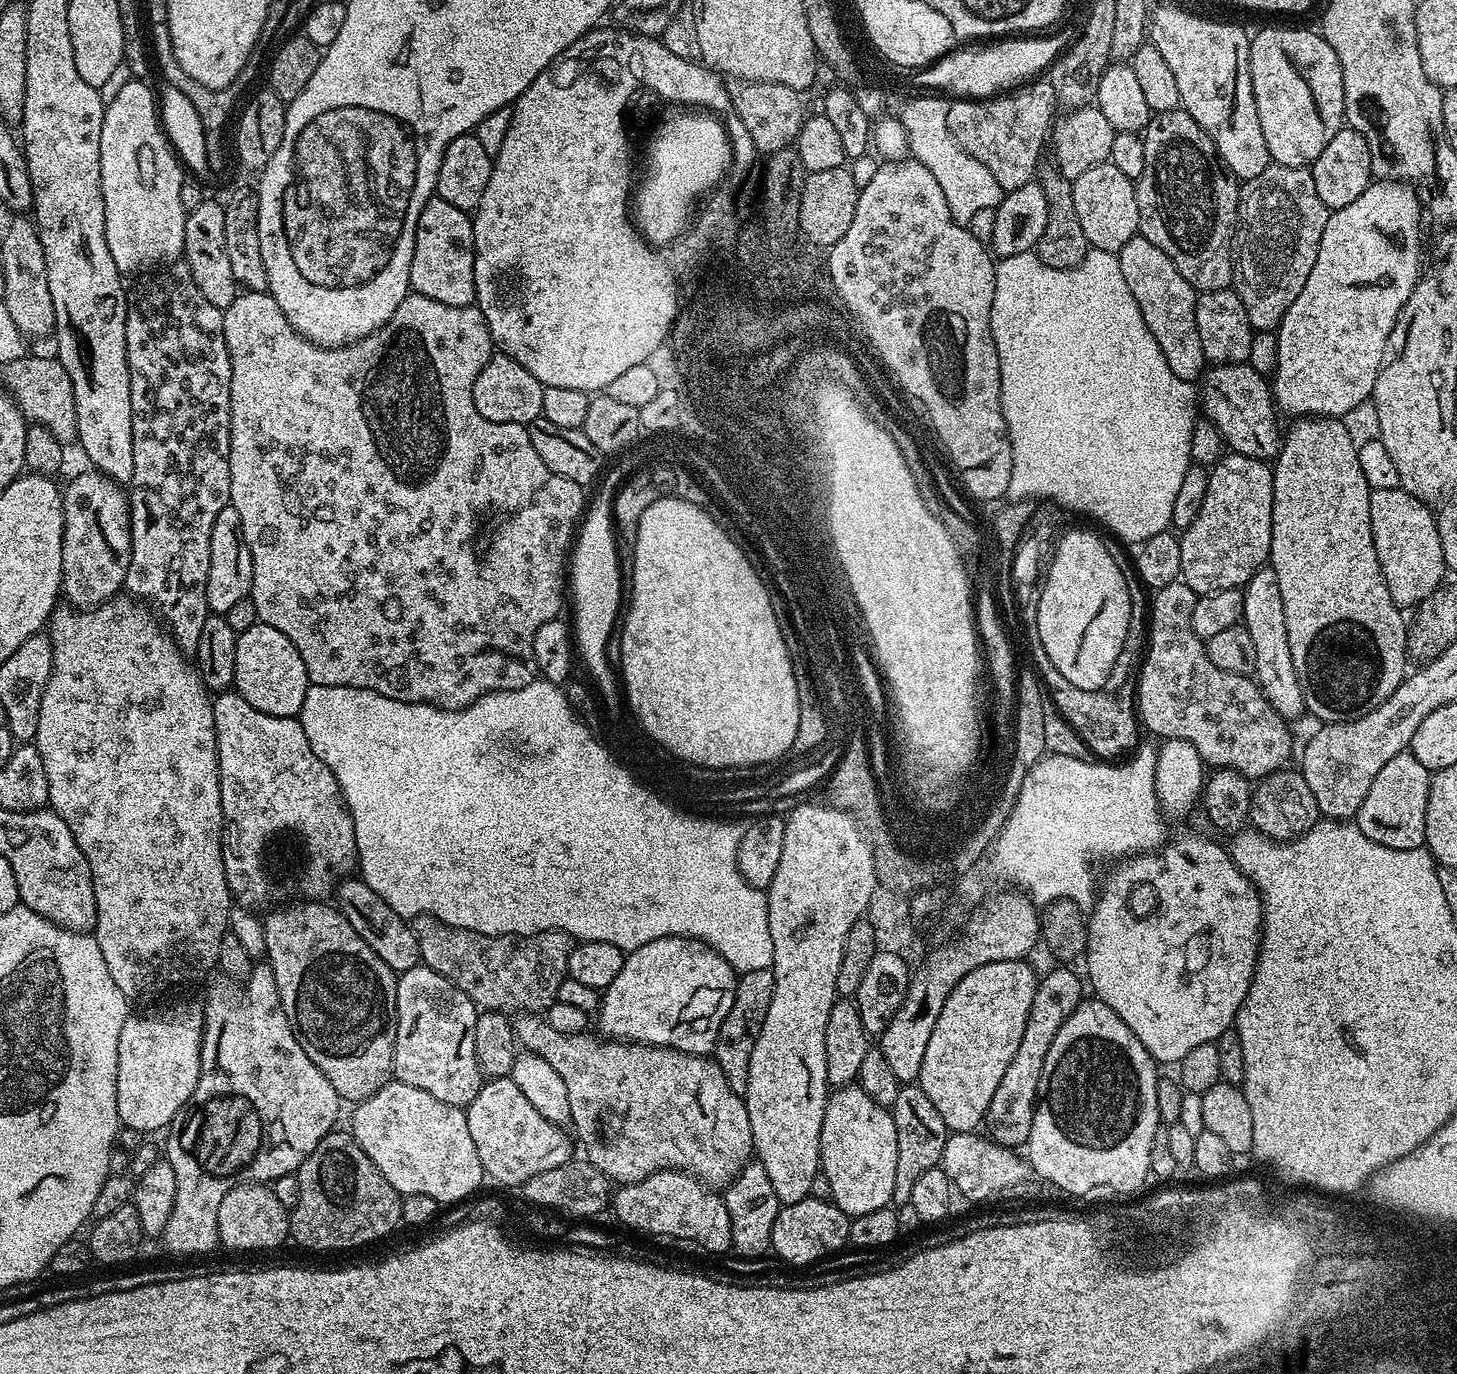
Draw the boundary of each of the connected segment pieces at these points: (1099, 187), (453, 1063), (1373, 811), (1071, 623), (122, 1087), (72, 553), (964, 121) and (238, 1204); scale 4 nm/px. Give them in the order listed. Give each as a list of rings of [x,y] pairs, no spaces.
[[[1105,162],[1090,166],[1086,174],[1078,174],[1078,178],[1071,183],[1074,214],[1089,245],[1103,252],[1119,254],[1122,246],[1126,246],[1126,242],[1130,242],[1130,238],[1137,236],[1140,230],[1140,211],[1134,181],[1126,178],[1118,166]]]
[[[417,966],[396,977],[396,1045],[392,1059],[392,1076],[406,1086],[426,1090],[430,1098],[464,1108],[478,1094],[482,1073],[474,1054],[474,1026],[478,1009],[475,1002],[433,968]]]
[[[1410,750],[1390,758],[1390,762],[1378,770],[1378,778],[1370,782],[1370,794],[1366,794],[1366,802],[1362,802],[1354,818],[1356,827],[1362,830],[1362,834],[1366,834],[1366,838],[1370,838],[1370,842],[1378,842],[1390,850],[1425,847],[1429,783],[1428,768],[1422,766],[1422,762],[1418,762]]]
[[[1076,528],[1073,532],[1068,532],[1064,537],[1059,537],[1058,543],[1055,545],[1052,553],[1052,562],[1048,565],[1048,574],[1044,577],[1044,588],[1040,592],[1040,601],[1036,604],[1038,610],[1037,626],[1038,634],[1042,638],[1042,646],[1046,650],[1046,654],[1050,656],[1050,662],[1058,668],[1059,673],[1072,682],[1074,686],[1080,687],[1084,691],[1098,692],[1105,687],[1107,680],[1113,679],[1112,668],[1118,662],[1118,654],[1124,649],[1126,642],[1127,627],[1130,626],[1131,602],[1130,590],[1128,589],[1129,577],[1125,575],[1121,568],[1114,562],[1114,558],[1110,556],[1105,541],[1096,537],[1092,532],[1083,532],[1082,529]]]
[[[172,1008],[157,1016],[129,1015],[118,1040],[116,1101],[120,1123],[136,1132],[167,1129],[190,1098],[200,1077],[204,1014],[197,1008]]]
[[[95,470],[87,471],[62,488],[62,596],[76,610],[99,608],[121,591],[132,553],[130,500],[125,489]]]
[[[1036,78],[1007,94],[997,94],[991,98],[957,98],[948,106],[948,125],[954,137],[970,155],[978,158],[994,178],[998,178],[998,184],[1004,188],[1005,193],[1018,190],[1022,186],[1033,183],[1042,160],[1040,155],[1046,152],[1046,141],[1054,128],[1054,117],[1058,112],[1055,88],[1051,86],[1048,78]]]
[[[243,1184],[230,1190],[222,1198],[216,1217],[220,1244],[236,1252],[264,1252],[278,1247],[290,1236],[290,1212],[275,1198],[273,1189],[263,1184]]]

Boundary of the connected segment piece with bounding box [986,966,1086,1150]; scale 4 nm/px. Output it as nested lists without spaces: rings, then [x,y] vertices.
[[[1056,966],[1037,979],[1034,1002],[1030,1004],[1030,1018],[1026,1018],[1026,1030],[1022,1030],[1022,1042],[1018,1042],[1018,1051],[1010,1061],[1010,1066],[1006,1066],[1006,1074],[1002,1074],[998,1090],[994,1090],[994,1098],[990,1098],[986,1132],[1004,1148],[1016,1150],[1019,1144],[1020,1147],[1027,1145],[1036,1109],[1038,1078],[1042,1078],[1042,1066],[1046,1062],[1046,1054],[1050,1054],[1050,1042],[1054,1042],[1054,1034],[1062,1030],[1062,1024],[1085,999],[1086,988],[1084,992],[1079,978],[1071,970],[1068,966]]]

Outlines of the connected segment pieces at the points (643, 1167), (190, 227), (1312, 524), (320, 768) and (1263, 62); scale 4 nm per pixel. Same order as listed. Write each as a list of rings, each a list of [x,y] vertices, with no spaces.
[[[540,1014],[517,1015],[514,1020],[514,1031],[517,1045],[524,1052],[532,1052],[536,1056],[541,1056],[550,1066],[554,1066],[554,1070],[558,1070],[558,1074],[562,1074],[562,1082],[566,1082],[566,1094],[570,1098],[571,1127],[576,1128],[577,1138],[584,1143],[585,1153],[583,1152],[583,1155],[588,1163],[593,1164],[603,1176],[608,1177],[609,1181],[623,1186],[644,1180],[655,1172],[671,1170],[673,1172],[685,1172],[688,1176],[699,1180],[701,1184],[707,1184],[713,1190],[723,1190],[731,1184],[732,1179],[738,1175],[745,1161],[753,1155],[752,1131],[750,1130],[748,1111],[743,1099],[730,1090],[726,1076],[716,1065],[715,1059],[709,1058],[707,1055],[691,1056],[688,1052],[679,1052],[677,1048],[657,1048],[649,1044],[633,1044],[631,1042],[601,1042],[595,1035],[592,1037],[592,1034],[578,1036],[558,1034],[558,1030],[554,1030],[554,1026],[550,1026],[547,1019]]]
[[[206,198],[198,210],[185,215],[182,260],[187,264],[198,290],[202,290],[202,298],[206,298],[210,306],[223,310],[230,306],[230,302],[234,302],[238,285],[234,270],[230,270],[230,257],[226,255],[226,214],[221,201]]]
[[[1300,418],[1295,421],[1296,424],[1292,430],[1283,437],[1280,445],[1280,455],[1274,461],[1272,468],[1272,481],[1274,482],[1274,502],[1272,503],[1272,537],[1270,538],[1271,550],[1268,552],[1268,560],[1270,566],[1274,570],[1274,574],[1278,574],[1278,594],[1282,594],[1282,606],[1286,614],[1286,634],[1290,634],[1290,654],[1294,654],[1294,670],[1300,679],[1302,686],[1302,694],[1304,695],[1304,707],[1309,713],[1320,719],[1324,724],[1345,724],[1348,720],[1357,720],[1366,714],[1370,714],[1374,710],[1378,710],[1378,706],[1382,706],[1384,702],[1396,690],[1406,675],[1406,667],[1404,668],[1404,659],[1409,659],[1410,653],[1407,646],[1409,625],[1404,622],[1405,613],[1395,604],[1390,598],[1390,590],[1386,590],[1386,582],[1382,578],[1382,570],[1378,562],[1378,554],[1374,550],[1374,538],[1372,537],[1372,527],[1370,526],[1370,494],[1372,489],[1368,487],[1366,482],[1366,474],[1362,474],[1362,466],[1358,462],[1358,444],[1357,441],[1352,441],[1352,436],[1348,433],[1348,428],[1344,425],[1345,421],[1340,418]]]
[[[229,690],[221,692],[212,700],[212,713],[216,727],[216,749],[220,763],[220,793],[222,794],[222,814],[224,815],[224,869],[226,882],[232,891],[232,899],[239,907],[249,910],[271,909],[285,902],[324,902],[333,895],[334,885],[341,878],[347,877],[356,864],[356,843],[354,842],[354,824],[344,805],[344,796],[340,793],[334,774],[324,761],[317,758],[299,719],[290,716],[271,716],[246,702],[239,692]]]
[[[1264,28],[1248,45],[1250,82],[1272,164],[1308,168],[1345,123],[1344,83],[1338,58],[1319,31]]]

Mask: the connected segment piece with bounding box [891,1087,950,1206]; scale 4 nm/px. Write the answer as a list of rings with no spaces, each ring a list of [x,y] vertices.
[[[902,1087],[896,1096],[895,1105],[891,1109],[896,1135],[900,1138],[898,1148],[904,1148],[904,1152],[898,1152],[900,1172],[894,1170],[892,1204],[896,1206],[898,1204],[907,1205],[914,1182],[919,1176],[925,1174],[926,1170],[935,1168],[941,1163],[941,1152],[950,1135],[938,1110],[934,1110],[934,1102],[930,1102],[930,1098],[926,1098],[924,1091],[919,1088],[917,1092],[912,1092],[912,1096],[916,1096],[916,1104],[912,1104],[912,1112],[908,1112],[908,1092],[904,1091]]]

